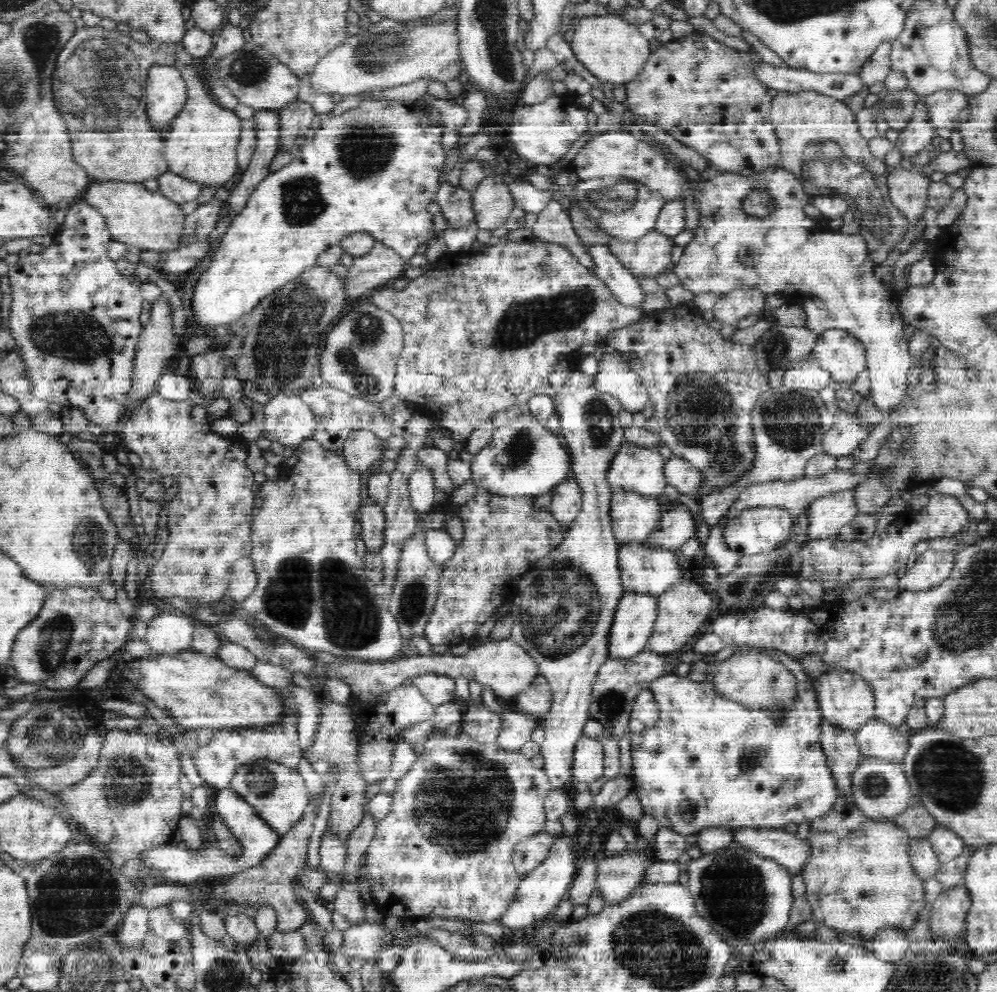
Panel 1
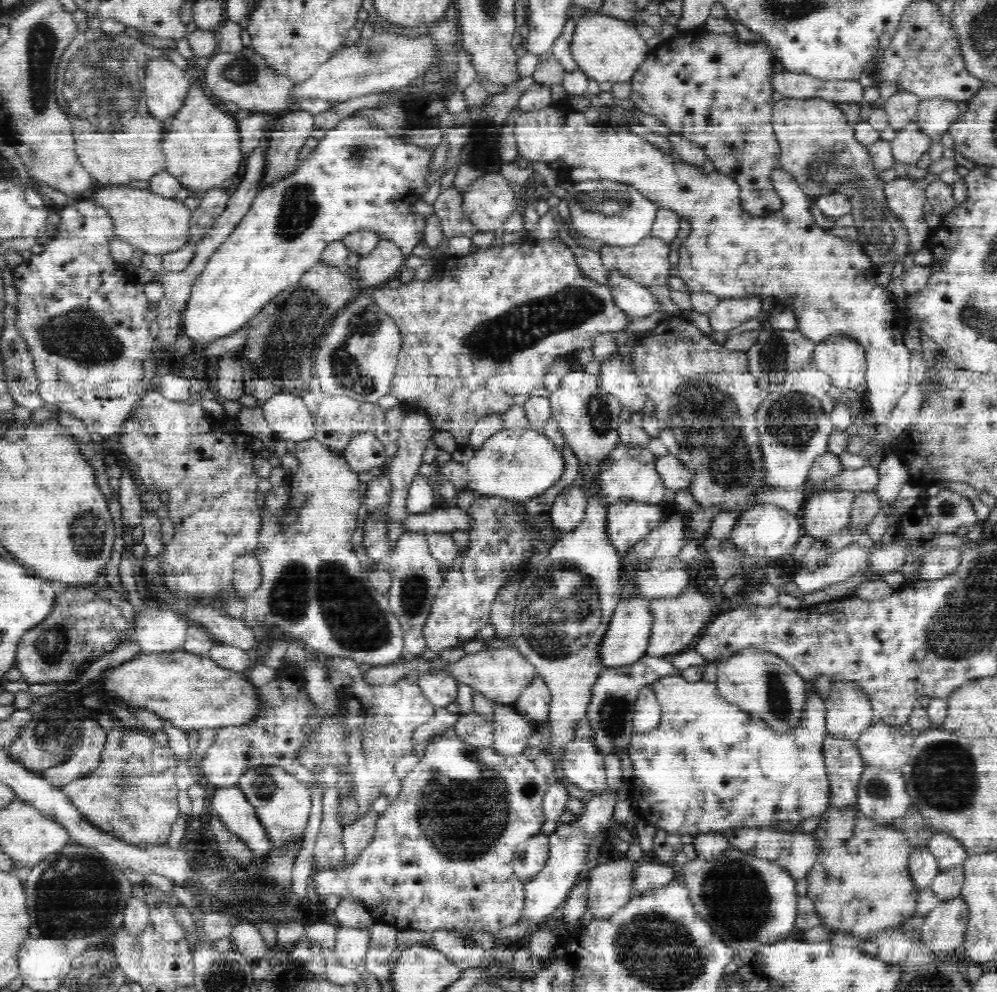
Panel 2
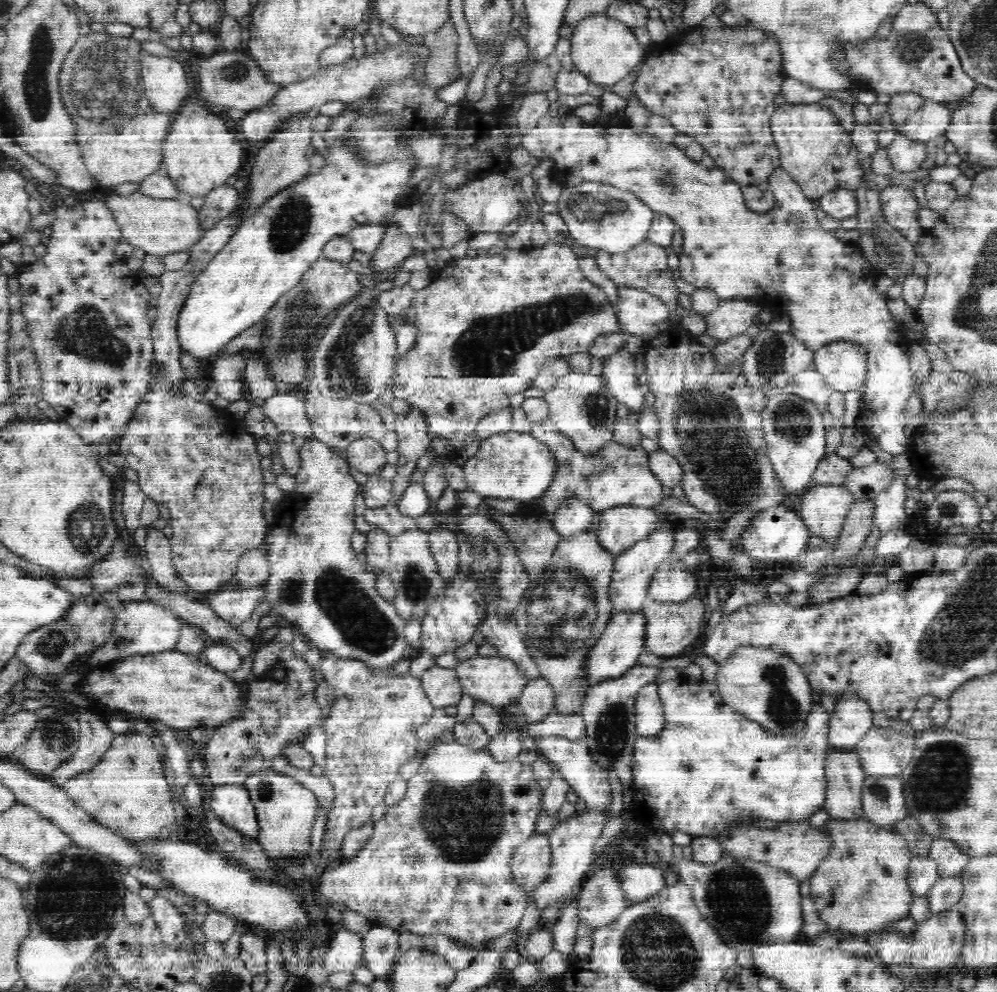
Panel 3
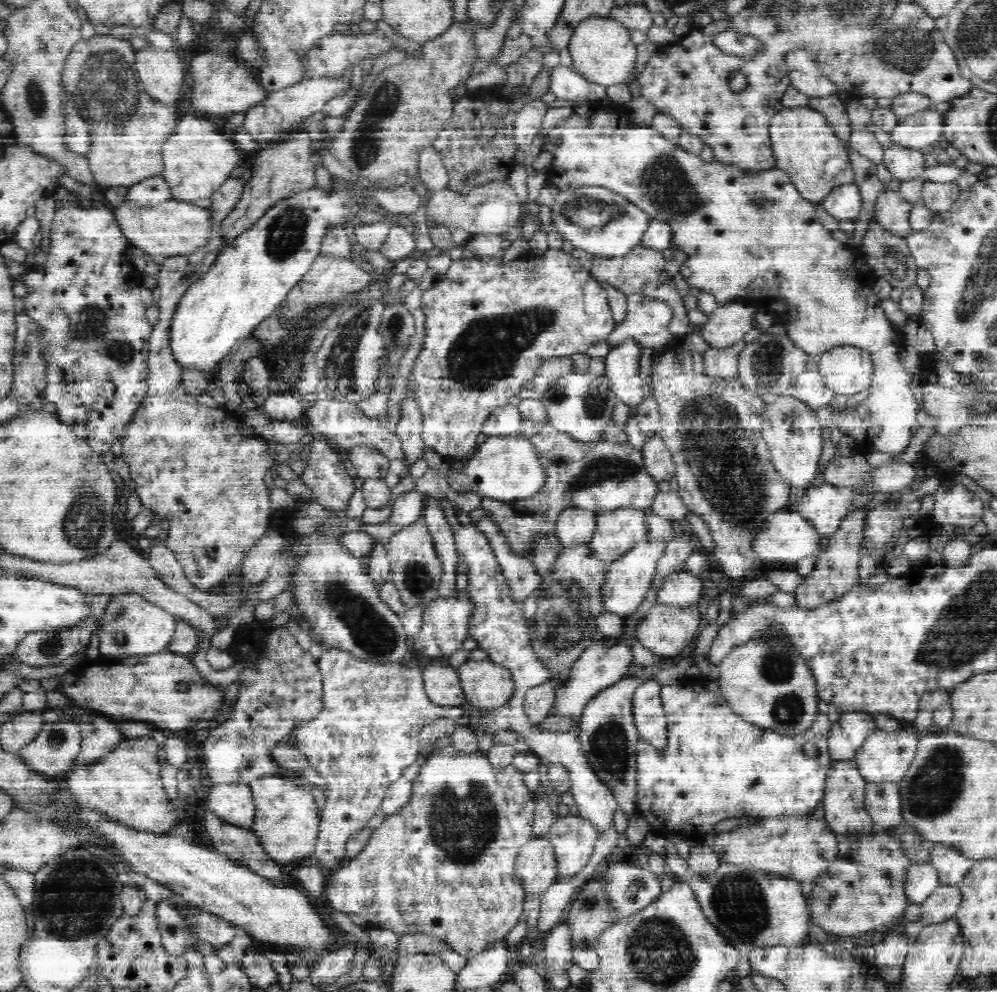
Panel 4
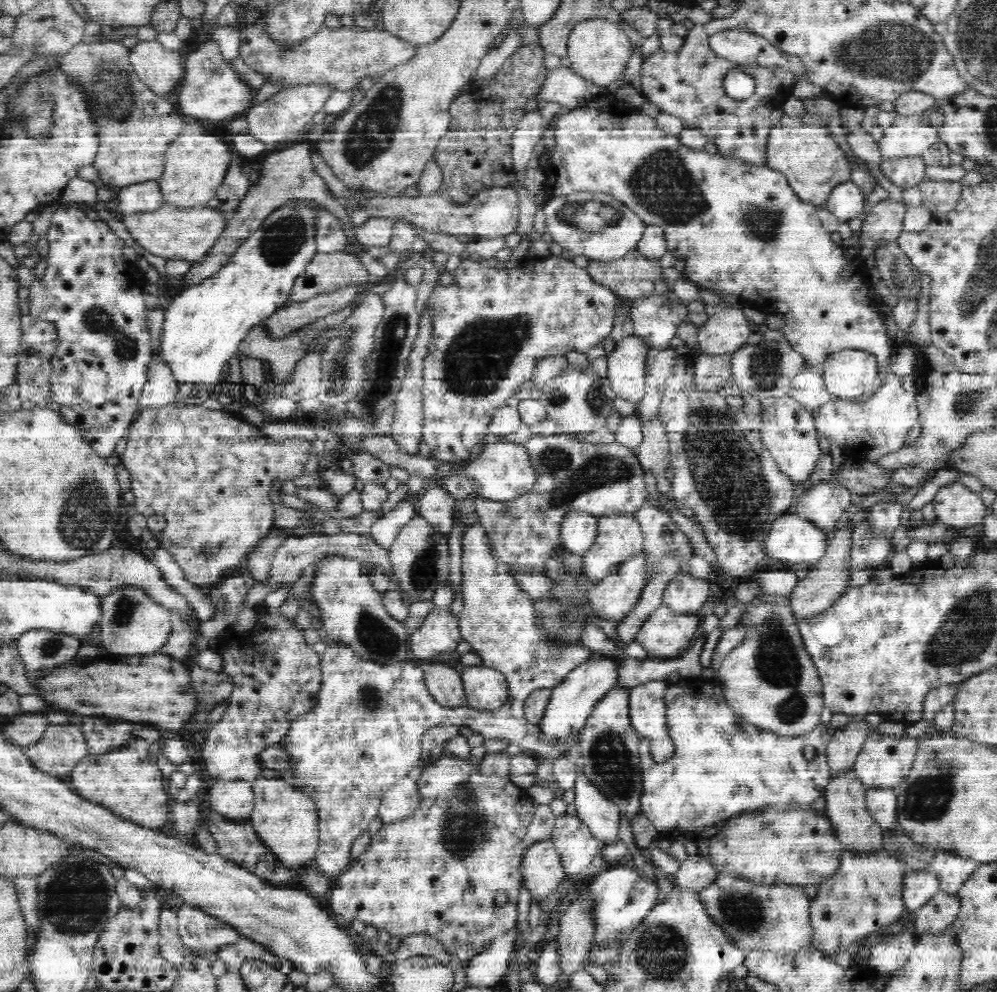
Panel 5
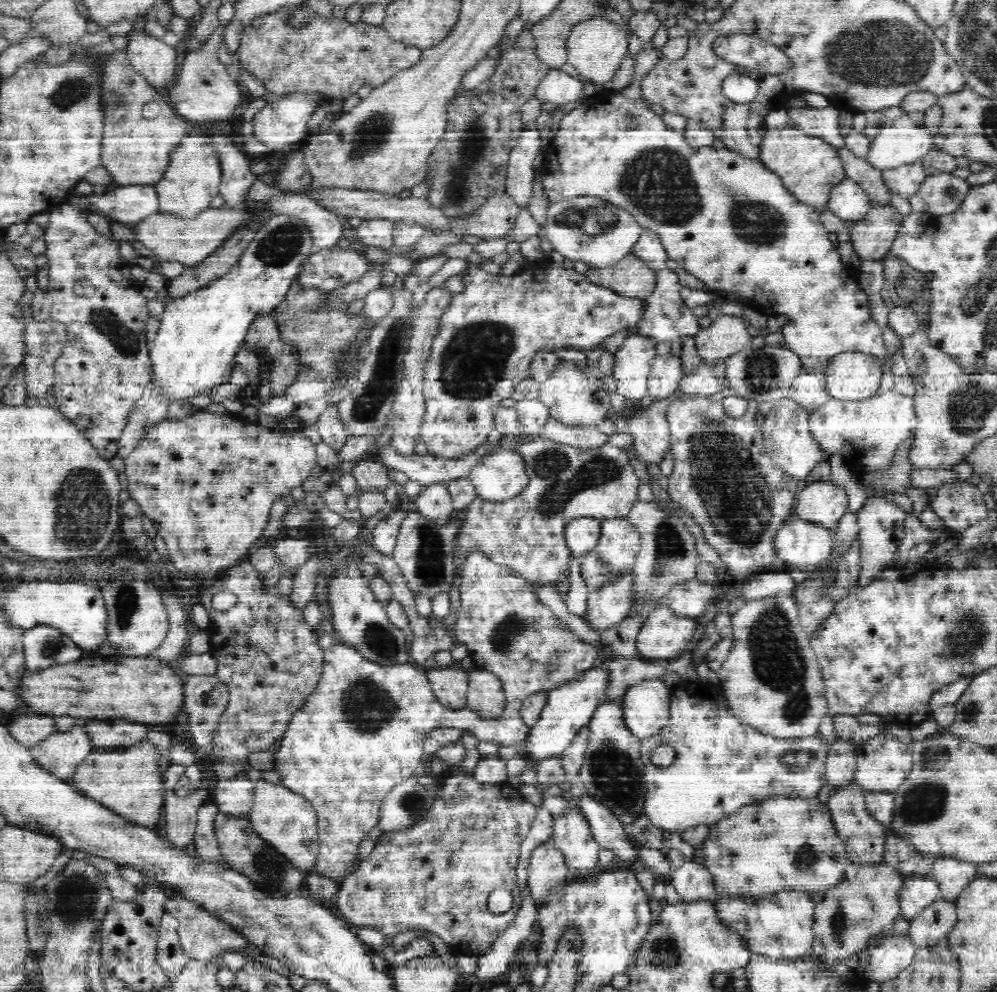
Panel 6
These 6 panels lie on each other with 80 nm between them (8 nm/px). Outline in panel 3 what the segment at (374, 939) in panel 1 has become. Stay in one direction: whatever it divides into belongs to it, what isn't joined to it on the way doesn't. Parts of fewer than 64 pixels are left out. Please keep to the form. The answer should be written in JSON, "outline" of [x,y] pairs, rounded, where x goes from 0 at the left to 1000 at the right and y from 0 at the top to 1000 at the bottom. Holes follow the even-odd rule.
{"outline":[[[337,933],[335,946],[332,948],[328,958],[324,959],[326,963],[325,975],[327,980],[330,982],[336,979],[356,979],[360,976],[361,972],[365,972],[363,968],[363,964],[366,963],[365,949],[365,943],[359,943],[359,941],[355,941],[347,935]]]}

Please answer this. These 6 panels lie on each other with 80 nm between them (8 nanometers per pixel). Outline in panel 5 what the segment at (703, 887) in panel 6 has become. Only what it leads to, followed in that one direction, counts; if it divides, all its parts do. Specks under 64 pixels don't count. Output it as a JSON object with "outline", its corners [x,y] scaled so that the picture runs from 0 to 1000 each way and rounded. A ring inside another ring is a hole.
{"outline":[[[699,860],[696,863],[690,863],[689,867],[683,871],[681,879],[674,881],[673,885],[677,891],[698,898],[702,893],[708,893],[714,889],[720,879],[712,861],[706,863]]]}

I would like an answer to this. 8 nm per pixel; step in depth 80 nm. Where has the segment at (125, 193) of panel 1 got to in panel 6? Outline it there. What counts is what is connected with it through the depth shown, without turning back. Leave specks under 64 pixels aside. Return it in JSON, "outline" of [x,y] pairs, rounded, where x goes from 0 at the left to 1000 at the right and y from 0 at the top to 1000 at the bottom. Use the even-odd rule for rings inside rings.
{"outline":[[[225,208],[205,210],[205,212],[199,212],[195,217],[181,217],[171,212],[162,212],[137,221],[136,224],[130,224],[129,228],[135,239],[163,263],[177,262],[189,269],[203,264],[205,260],[213,256],[214,252],[217,252],[217,248],[225,244],[229,234],[235,228],[239,228],[245,220],[243,213],[244,211],[229,211]]]}

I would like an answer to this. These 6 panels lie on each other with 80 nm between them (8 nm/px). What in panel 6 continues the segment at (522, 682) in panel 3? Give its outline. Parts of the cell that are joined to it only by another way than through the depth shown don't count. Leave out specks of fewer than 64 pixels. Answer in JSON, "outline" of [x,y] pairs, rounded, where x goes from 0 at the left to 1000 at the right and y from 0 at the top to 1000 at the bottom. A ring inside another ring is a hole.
{"outline":[[[475,672],[466,680],[469,688],[468,712],[484,723],[497,722],[506,714],[509,700],[504,684],[491,675]]]}

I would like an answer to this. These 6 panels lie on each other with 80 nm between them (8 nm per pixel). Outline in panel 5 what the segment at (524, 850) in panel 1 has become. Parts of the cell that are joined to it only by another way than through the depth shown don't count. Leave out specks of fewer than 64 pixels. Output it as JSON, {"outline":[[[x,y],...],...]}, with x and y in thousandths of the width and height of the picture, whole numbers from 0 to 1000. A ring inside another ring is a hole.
{"outline":[[[552,846],[530,853],[521,876],[526,895],[540,909],[567,884],[561,862]]]}

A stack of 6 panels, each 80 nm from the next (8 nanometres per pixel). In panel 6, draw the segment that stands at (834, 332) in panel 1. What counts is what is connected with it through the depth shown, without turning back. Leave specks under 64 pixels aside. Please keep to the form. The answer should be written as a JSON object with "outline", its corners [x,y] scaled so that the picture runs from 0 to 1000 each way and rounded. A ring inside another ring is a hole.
{"outline":[[[848,354],[830,365],[827,390],[836,403],[866,404],[879,398],[885,378],[886,369],[880,359]]]}

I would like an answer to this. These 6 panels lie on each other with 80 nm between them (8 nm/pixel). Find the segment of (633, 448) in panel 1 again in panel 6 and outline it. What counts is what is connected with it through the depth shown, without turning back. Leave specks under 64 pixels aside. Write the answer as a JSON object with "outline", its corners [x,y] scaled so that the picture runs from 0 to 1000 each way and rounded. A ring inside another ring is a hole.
{"outline":[[[537,440],[520,450],[529,467],[533,485],[529,493],[507,505],[490,505],[475,501],[467,525],[457,539],[456,571],[461,584],[461,570],[469,554],[480,547],[489,563],[511,571],[530,586],[554,588],[569,581],[570,563],[574,559],[566,549],[566,528],[578,520],[594,522],[630,521],[642,504],[642,482],[636,477],[632,460],[626,452],[604,448],[580,451]]]}

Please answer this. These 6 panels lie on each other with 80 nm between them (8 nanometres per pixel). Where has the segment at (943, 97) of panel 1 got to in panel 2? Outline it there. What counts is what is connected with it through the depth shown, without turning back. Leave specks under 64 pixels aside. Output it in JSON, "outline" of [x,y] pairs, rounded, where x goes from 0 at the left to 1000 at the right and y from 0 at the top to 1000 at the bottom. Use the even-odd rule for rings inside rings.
{"outline":[[[944,97],[925,100],[919,120],[932,135],[945,136],[965,117],[961,111],[961,103],[965,103],[963,99],[945,99]]]}

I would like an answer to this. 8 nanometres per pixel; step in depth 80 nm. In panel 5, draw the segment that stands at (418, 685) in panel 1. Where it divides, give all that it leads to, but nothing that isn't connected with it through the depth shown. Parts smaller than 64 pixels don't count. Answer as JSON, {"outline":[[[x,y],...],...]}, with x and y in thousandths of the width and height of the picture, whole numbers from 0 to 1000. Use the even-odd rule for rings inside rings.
{"outline":[[[427,665],[423,667],[422,673],[425,676],[427,695],[435,707],[449,713],[468,710],[462,681],[455,672]]]}

